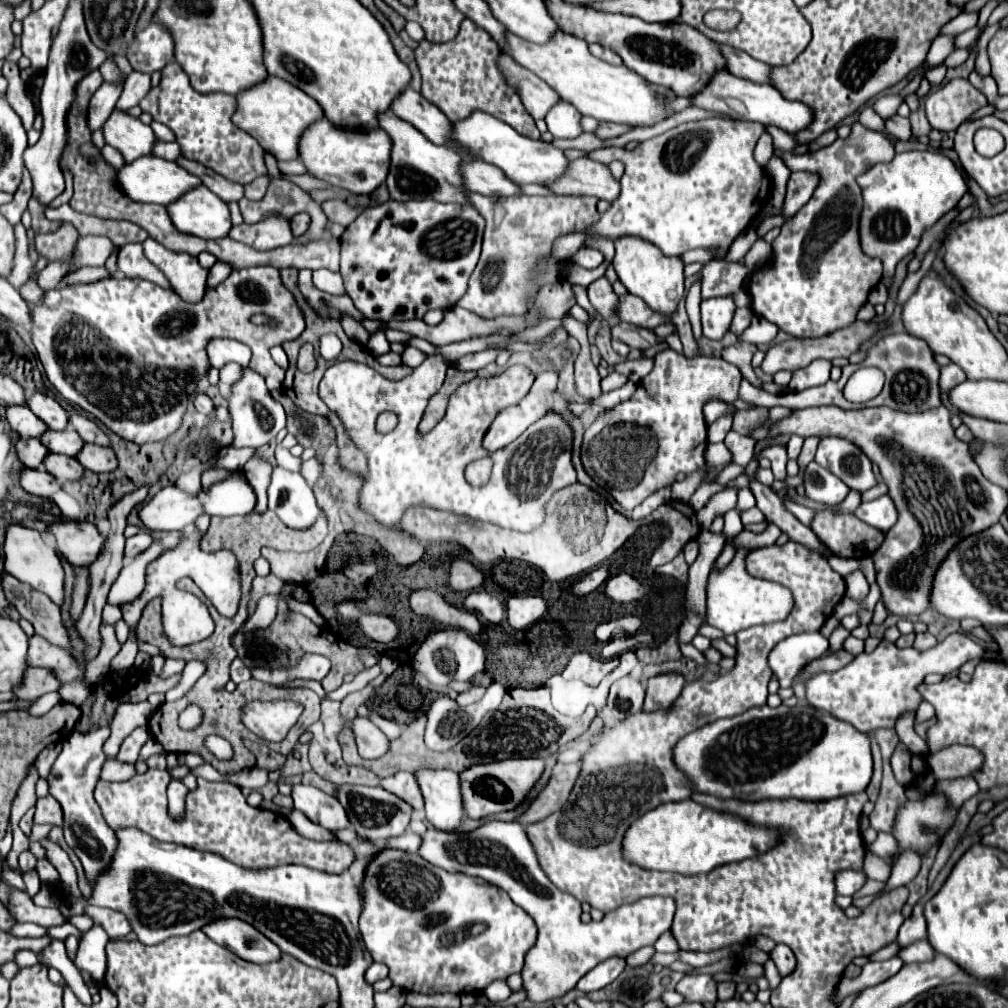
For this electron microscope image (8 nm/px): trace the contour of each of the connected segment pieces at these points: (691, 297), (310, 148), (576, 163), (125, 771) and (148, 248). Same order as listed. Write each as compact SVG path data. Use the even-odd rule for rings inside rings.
M701 280L693 284L685 297L685 308L692 325L694 339L702 336L700 321L700 303L701 303Z
M328 119L316 121L300 137L300 161L308 173L328 181L334 187L348 189L354 195L368 195L388 177L392 141L384 129L372 131L344 131L334 127Z
M588 157L574 159L570 169L560 183L550 187L558 195L574 195L574 197L596 197L596 199L614 199L620 191L620 183L610 173L610 167L592 161Z
M108 757L102 769L102 779L106 781L128 781L136 775L134 763L120 763L114 757Z
M153 238L146 239L142 245L148 261L152 261L166 275L172 289L184 301L200 301L204 297L208 271L200 267L196 257L170 251Z

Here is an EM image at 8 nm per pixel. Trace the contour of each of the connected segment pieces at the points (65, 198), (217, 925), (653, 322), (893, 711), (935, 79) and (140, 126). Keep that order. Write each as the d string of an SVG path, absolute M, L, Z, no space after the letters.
M67 169L63 170L63 175L65 178L65 190L61 195L59 195L55 200L53 200L49 204L50 207L57 208L60 205L69 203L70 199L72 198L72 195L73 195L73 176L69 172L69 170L67 170Z
M236 918L216 919L210 925L206 925L202 931L217 944L228 947L244 961L264 964L278 961L282 957L278 945L268 941L252 925L244 921L236 921Z
M630 293L618 297L616 315L624 323L632 323L638 327L648 327L648 329L654 329L660 323L664 323L662 315L656 315L650 307L646 307L646 303L642 299L638 299L636 295L630 295Z
M952 633L942 643L928 651L916 651L914 647L898 649L890 641L882 641L872 653L856 655L846 667L834 673L814 673L806 683L808 705L822 709L838 719L852 723L860 731L876 731L880 727L894 727L896 719L904 711L916 711L922 701L918 685L928 673L950 675L958 671L970 659L982 659L986 649L972 641L966 633Z
M936 65L932 69L926 71L926 79L930 81L930 85L940 85L944 81L944 75L946 75L946 65Z
M114 111L104 123L104 139L122 153L126 163L132 163L142 155L150 155L158 141L148 125L122 111Z

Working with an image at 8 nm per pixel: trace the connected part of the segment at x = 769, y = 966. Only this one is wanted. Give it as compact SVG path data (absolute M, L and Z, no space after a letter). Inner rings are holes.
M770 959L764 963L764 977L770 981L770 989L776 989L776 985L780 985L780 981L782 981L776 965Z

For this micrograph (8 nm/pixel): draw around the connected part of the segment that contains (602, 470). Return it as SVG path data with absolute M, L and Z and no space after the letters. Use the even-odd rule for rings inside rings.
M662 349L654 355L654 367L652 371L638 383L636 393L628 399L618 403L616 407L608 409L606 413L600 413L596 421L586 429L584 433L584 451L582 451L582 463L584 471L600 485L600 479L604 479L604 485L612 487L612 497L622 509L634 509L640 505L646 497L656 493L662 487L670 487L676 483L678 473L694 473L706 467L706 429L704 423L704 405L710 399L718 399L724 403L732 403L738 399L738 387L740 387L740 369L724 359L718 357L694 357L688 359L684 355L678 355L674 349Z

